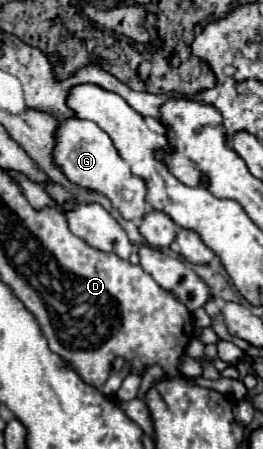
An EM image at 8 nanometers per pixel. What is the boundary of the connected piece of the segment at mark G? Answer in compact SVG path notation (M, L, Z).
M72 117L60 123L58 149L54 149L54 163L66 173L66 177L72 183L106 195L124 219L140 221L148 213L146 181L130 171L130 165L120 157L118 149L114 147L114 141L110 141L110 137L102 133L102 129L98 129L98 125L94 125L92 121Z

